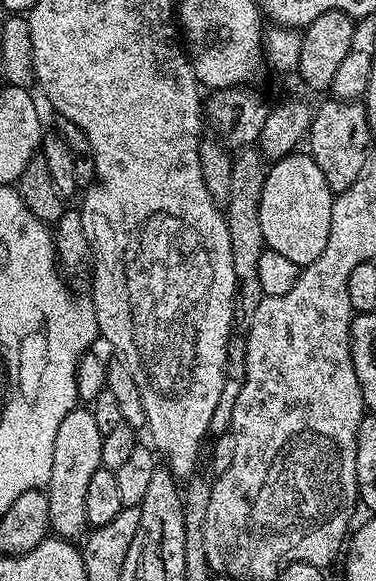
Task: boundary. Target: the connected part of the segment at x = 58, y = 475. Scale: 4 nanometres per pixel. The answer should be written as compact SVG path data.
M87 407L71 409L69 415L61 419L61 427L57 427L57 439L53 439L53 471L45 486L49 499L51 533L56 537L79 539L88 532L85 494L93 471L101 468L103 435L104 433L97 431L97 419L93 419L91 410Z

